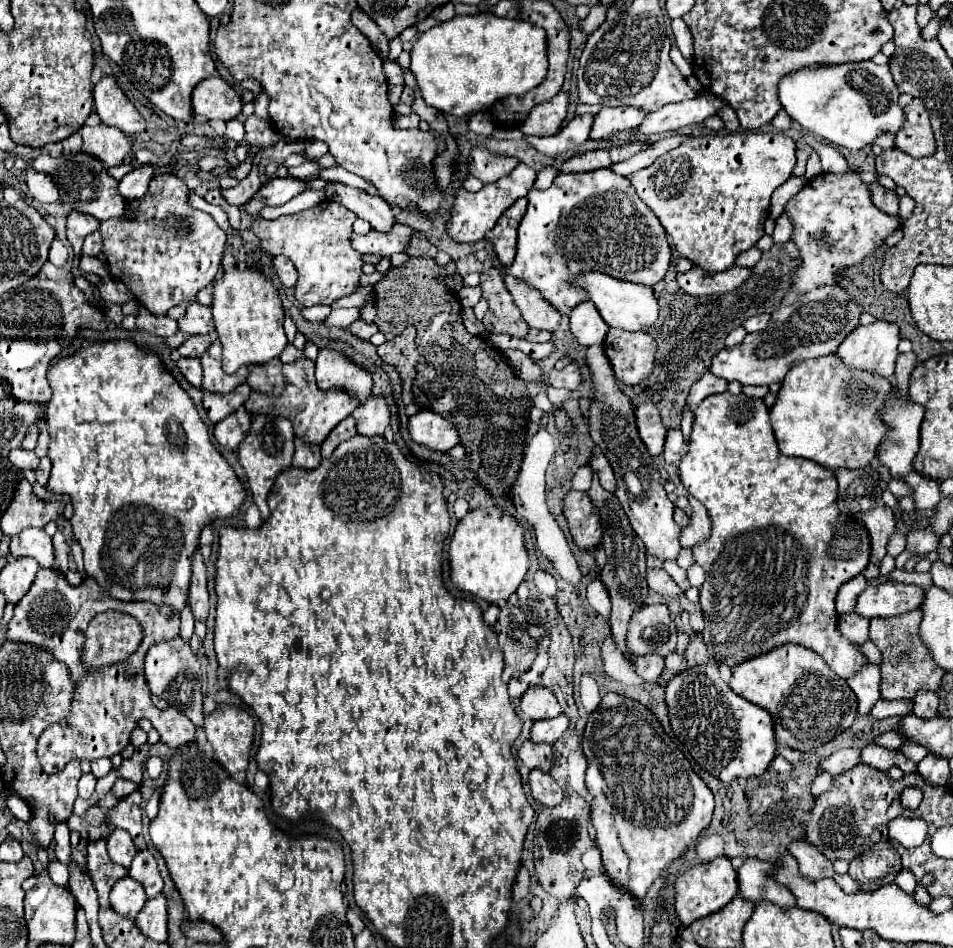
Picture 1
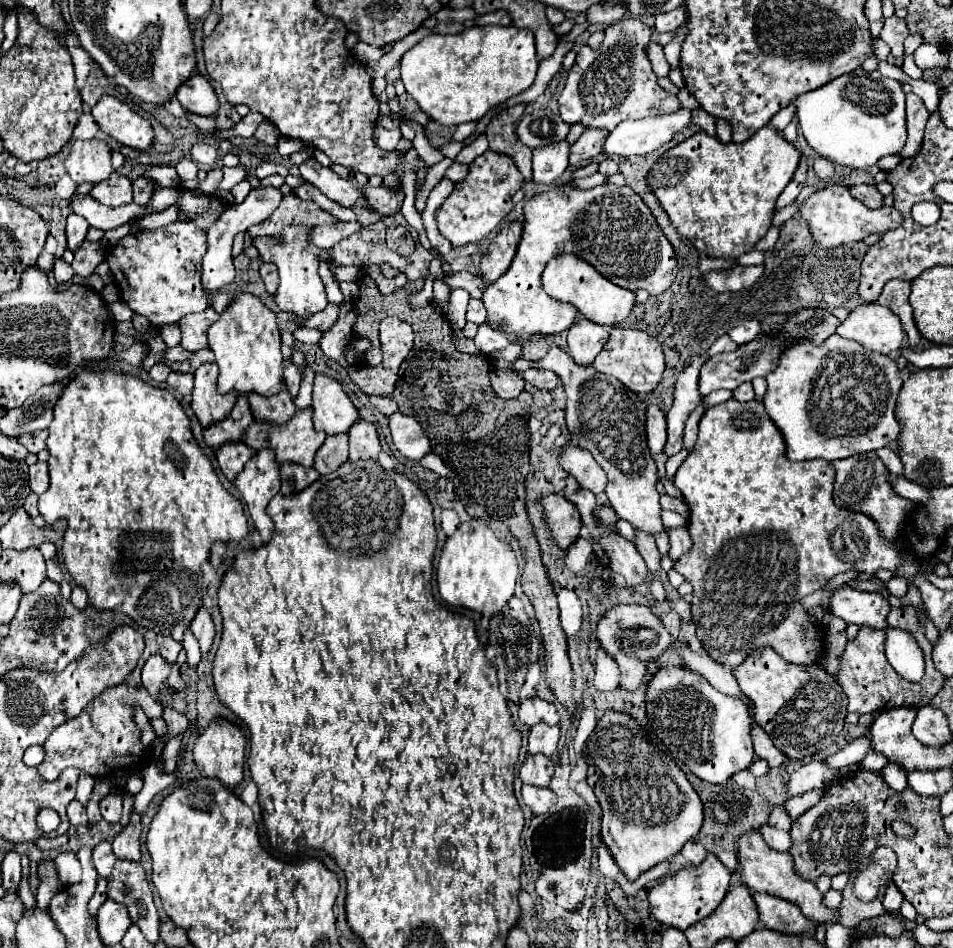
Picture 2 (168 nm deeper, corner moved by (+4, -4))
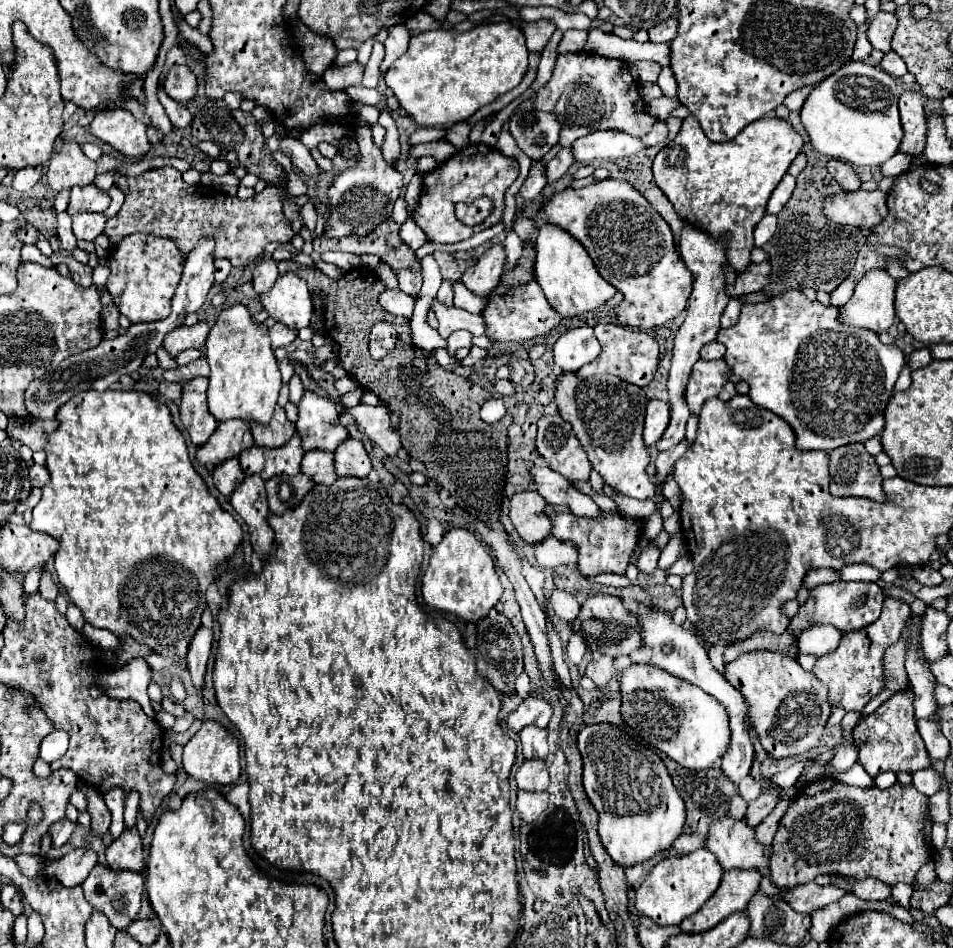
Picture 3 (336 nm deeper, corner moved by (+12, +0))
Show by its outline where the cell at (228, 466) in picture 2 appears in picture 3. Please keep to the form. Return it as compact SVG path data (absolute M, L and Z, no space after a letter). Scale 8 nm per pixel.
M229 458L227 462L223 462L221 466L217 466L213 470L213 482L215 488L223 494L229 496L235 492L235 488L239 488L239 482L243 482L243 470L239 466L239 458Z

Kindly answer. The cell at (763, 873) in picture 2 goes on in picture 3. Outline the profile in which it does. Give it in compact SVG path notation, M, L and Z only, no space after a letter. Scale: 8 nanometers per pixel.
M727 816L727 818L719 818L717 822L711 822L709 832L707 832L707 840L705 840L705 848L711 850L717 856L719 864L723 866L723 870L731 870L731 868L757 868L763 874L763 880L761 880L761 892L763 894L777 896L781 892L779 888L773 886L773 882L767 876L767 866L769 866L767 850L761 844L757 844L755 830L751 830L743 820L735 820L731 816Z

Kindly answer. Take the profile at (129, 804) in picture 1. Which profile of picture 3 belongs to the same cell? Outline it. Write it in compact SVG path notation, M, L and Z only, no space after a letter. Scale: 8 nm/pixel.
M137 828L125 830L105 852L107 866L111 870L131 870L131 872L143 872L145 870L145 858L143 858L143 844Z

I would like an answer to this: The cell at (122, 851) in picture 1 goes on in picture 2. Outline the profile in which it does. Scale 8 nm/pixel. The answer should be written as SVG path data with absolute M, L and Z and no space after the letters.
M101 842L99 846L93 848L93 864L99 876L111 874L111 866L117 862L115 852L111 848L111 842Z

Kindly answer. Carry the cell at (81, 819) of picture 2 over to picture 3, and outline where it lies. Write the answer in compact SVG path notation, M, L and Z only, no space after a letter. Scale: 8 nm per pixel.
M67 818L55 822L55 826L51 826L51 830L49 830L49 836L51 836L51 840L53 840L51 846L53 846L53 848L61 848L61 846L71 838L73 828L75 828L75 824L69 822Z

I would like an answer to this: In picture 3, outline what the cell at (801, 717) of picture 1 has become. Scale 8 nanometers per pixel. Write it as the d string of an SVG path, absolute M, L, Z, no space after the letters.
M755 650L755 652L747 652L747 654L739 656L737 660L725 664L723 674L725 674L727 682L743 694L743 698L749 706L751 728L757 732L759 744L765 748L765 752L769 756L781 760L781 758L803 754L803 752L811 750L813 746L817 746L817 742L823 734L823 728L829 720L829 714L831 714L831 706L827 700L829 692L827 692L827 686L823 686L823 682L819 682L813 672L805 672L795 658L777 654L777 652L769 652L769 650Z

